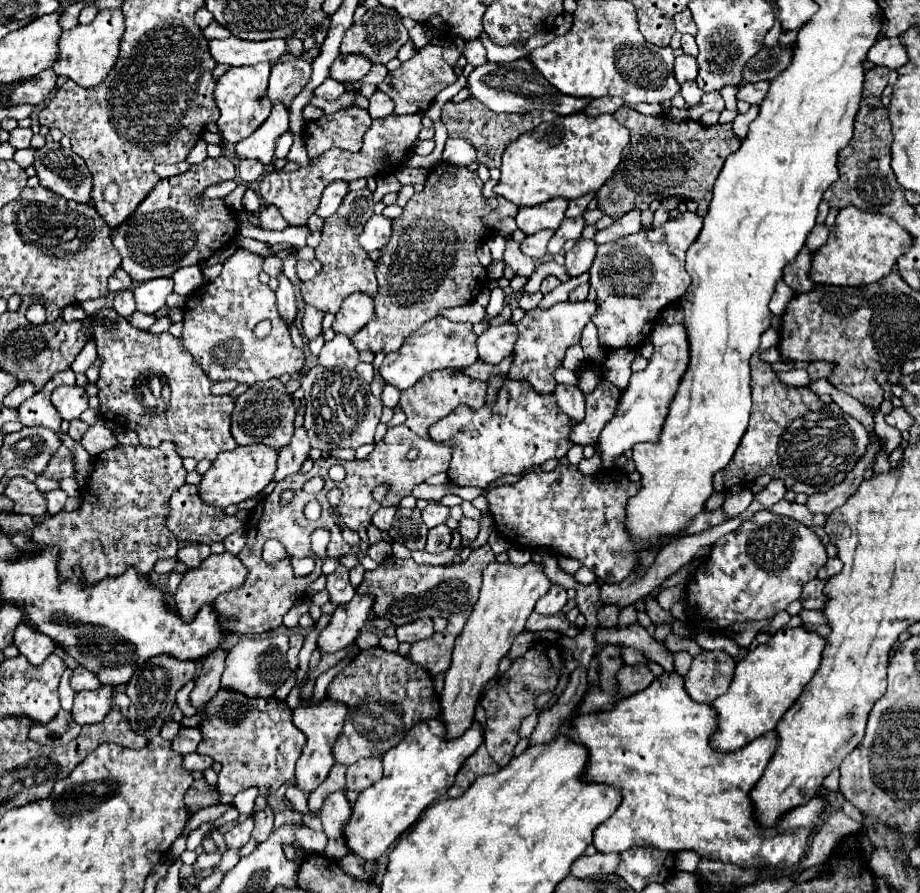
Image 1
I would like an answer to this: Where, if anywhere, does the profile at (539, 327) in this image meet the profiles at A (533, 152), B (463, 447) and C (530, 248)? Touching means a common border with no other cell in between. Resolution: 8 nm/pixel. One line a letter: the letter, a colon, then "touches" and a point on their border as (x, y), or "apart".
A: apart
B: touches (530, 385)
C: apart

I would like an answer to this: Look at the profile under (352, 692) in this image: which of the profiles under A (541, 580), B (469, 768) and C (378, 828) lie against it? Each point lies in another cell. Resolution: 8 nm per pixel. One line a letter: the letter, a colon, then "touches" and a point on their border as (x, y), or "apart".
A: touches (440, 705)
B: apart
C: touches (408, 732)

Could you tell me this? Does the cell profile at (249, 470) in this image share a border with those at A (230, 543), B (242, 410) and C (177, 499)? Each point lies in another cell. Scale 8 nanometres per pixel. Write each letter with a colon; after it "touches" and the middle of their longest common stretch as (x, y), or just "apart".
A: apart
B: touches (259, 443)
C: touches (205, 501)

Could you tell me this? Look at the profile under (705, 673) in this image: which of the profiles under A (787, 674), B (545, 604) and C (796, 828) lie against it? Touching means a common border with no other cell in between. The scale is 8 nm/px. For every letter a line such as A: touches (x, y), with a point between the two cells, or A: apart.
A: touches (728, 686)
B: apart
C: touches (690, 696)

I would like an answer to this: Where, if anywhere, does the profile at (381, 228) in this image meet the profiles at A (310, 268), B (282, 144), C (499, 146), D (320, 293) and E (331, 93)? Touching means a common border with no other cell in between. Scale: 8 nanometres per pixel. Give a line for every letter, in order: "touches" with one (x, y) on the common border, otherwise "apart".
A: apart
B: apart
C: apart
D: touches (360, 234)
E: apart

